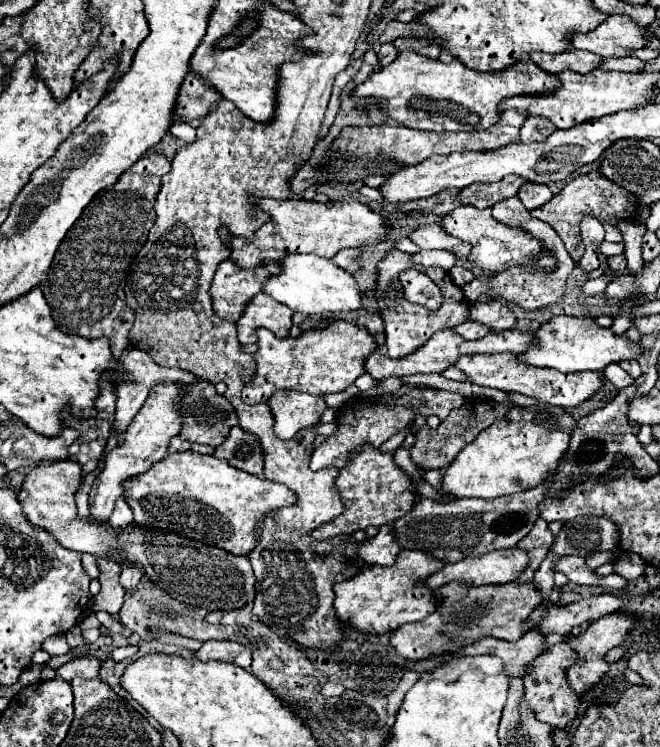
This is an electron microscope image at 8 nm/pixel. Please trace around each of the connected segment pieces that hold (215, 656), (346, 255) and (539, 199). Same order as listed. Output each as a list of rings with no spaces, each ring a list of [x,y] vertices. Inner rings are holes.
[[[207,641],[195,655],[201,661],[229,661],[243,669],[251,665],[251,649],[235,641]]]
[[[343,249],[341,253],[337,253],[337,257],[333,257],[333,261],[349,273],[357,273],[357,271],[361,271],[361,267],[357,265],[359,257],[361,257],[359,249]]]
[[[529,183],[525,189],[521,189],[521,193],[517,193],[517,197],[531,211],[531,209],[537,209],[537,207],[545,205],[553,197],[553,193],[551,193],[551,189],[547,185]]]

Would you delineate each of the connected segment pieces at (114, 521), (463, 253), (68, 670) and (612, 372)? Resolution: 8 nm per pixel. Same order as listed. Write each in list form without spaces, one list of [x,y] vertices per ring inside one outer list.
[[[119,497],[119,501],[115,503],[115,509],[109,517],[109,523],[113,529],[121,529],[121,531],[125,531],[127,525],[133,523],[133,513],[131,513],[131,509],[123,497]]]
[[[423,225],[417,231],[413,231],[409,235],[409,239],[419,249],[445,249],[445,251],[451,251],[459,261],[467,261],[467,255],[471,251],[469,243],[463,243],[457,237],[447,235],[439,225]]]
[[[87,655],[81,659],[73,659],[73,661],[65,663],[63,667],[59,667],[57,675],[65,677],[65,681],[71,681],[73,677],[93,679],[99,675],[99,669],[101,669],[101,659],[97,659],[95,655]]]
[[[608,365],[603,371],[603,375],[617,387],[617,389],[623,389],[623,387],[629,387],[633,385],[633,377],[629,377],[625,371],[619,365]]]

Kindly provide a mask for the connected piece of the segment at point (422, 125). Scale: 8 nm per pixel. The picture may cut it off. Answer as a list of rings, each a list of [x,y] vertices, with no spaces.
[[[403,51],[397,61],[369,75],[353,95],[385,99],[387,115],[399,125],[423,131],[481,131],[501,117],[499,103],[515,95],[551,95],[559,87],[559,77],[543,71],[531,59],[505,69],[505,73],[481,73],[465,67],[459,59],[451,63],[427,59],[415,51]]]

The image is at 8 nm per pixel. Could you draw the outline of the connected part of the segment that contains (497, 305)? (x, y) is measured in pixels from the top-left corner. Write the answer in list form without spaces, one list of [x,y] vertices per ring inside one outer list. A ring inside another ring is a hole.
[[[491,299],[491,301],[477,301],[471,307],[471,321],[489,325],[495,331],[503,331],[503,329],[513,329],[517,317],[505,303]]]

